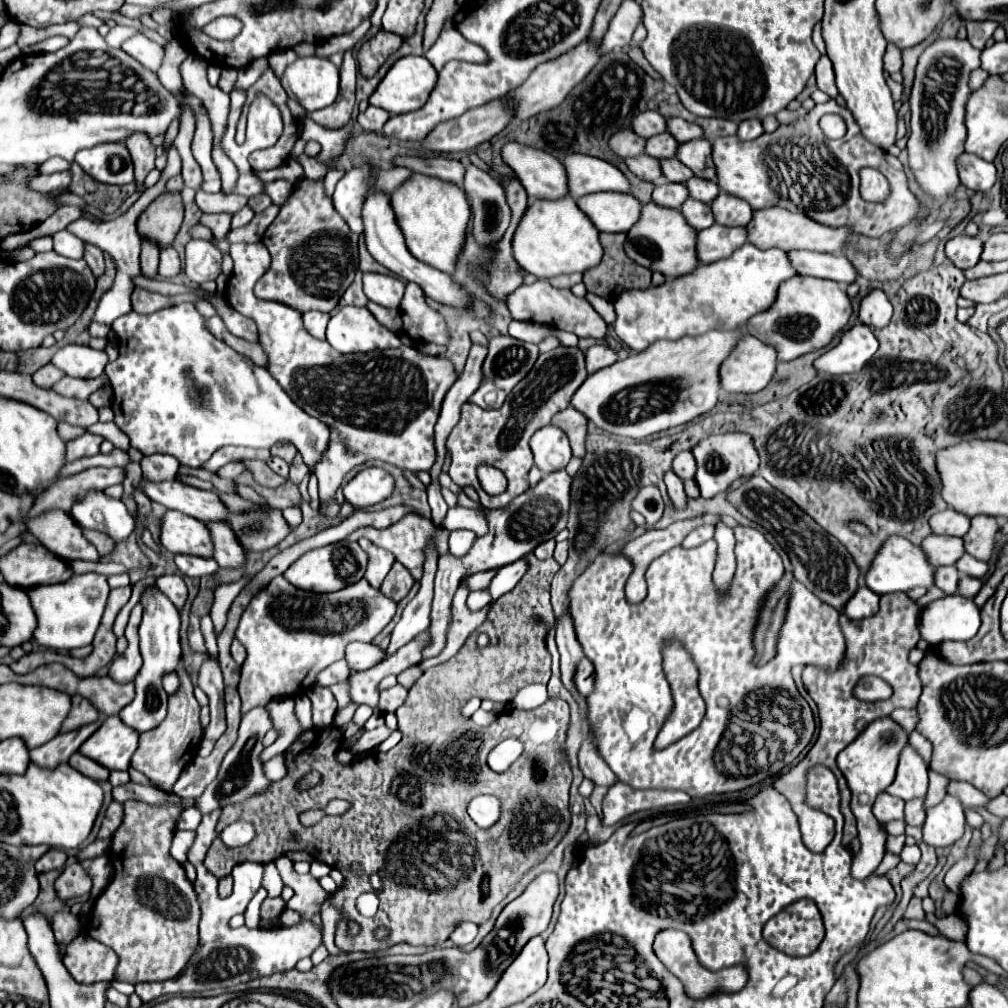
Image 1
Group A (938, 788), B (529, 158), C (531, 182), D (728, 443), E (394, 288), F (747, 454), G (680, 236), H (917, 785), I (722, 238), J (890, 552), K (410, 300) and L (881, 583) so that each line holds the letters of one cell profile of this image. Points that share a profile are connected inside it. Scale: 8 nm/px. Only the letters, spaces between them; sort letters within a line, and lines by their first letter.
A
B C
D F
E
G
H
I
J L
K

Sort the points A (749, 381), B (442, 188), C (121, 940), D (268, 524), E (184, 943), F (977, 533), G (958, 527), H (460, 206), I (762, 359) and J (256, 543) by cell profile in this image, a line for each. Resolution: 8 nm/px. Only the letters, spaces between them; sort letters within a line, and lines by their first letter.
A I
B H
C E
D J
F
G

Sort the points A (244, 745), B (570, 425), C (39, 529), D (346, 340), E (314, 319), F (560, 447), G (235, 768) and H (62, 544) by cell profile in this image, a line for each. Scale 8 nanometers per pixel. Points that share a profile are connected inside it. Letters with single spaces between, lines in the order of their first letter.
A G
B
C H
D
E
F

